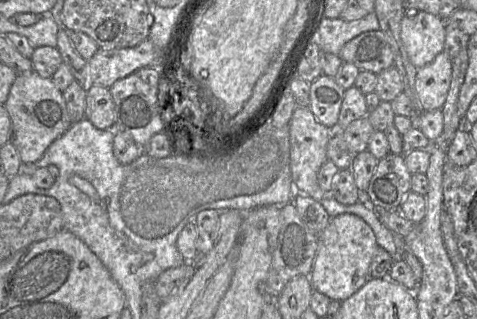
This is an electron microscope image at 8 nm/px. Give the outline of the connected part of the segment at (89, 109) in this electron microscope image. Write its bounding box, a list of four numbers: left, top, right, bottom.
[85,84,115,130]

